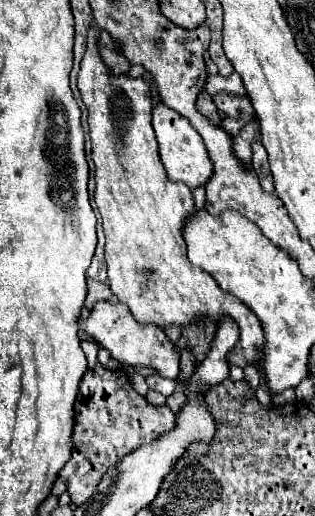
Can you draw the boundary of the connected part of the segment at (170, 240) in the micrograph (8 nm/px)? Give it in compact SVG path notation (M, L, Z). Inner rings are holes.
M94 29L88 33L88 49L80 65L78 89L90 113L88 127L92 161L96 165L94 201L100 209L106 235L108 285L112 293L130 307L138 323L152 323L162 329L172 325L184 329L202 317L210 317L218 323L228 315L240 327L240 339L228 353L228 363L246 367L254 359L262 359L266 339L256 315L236 297L220 291L212 275L188 263L184 227L198 209L192 191L182 183L168 183L164 175L150 123L152 101L148 83L144 83L142 77L112 77L98 55Z

